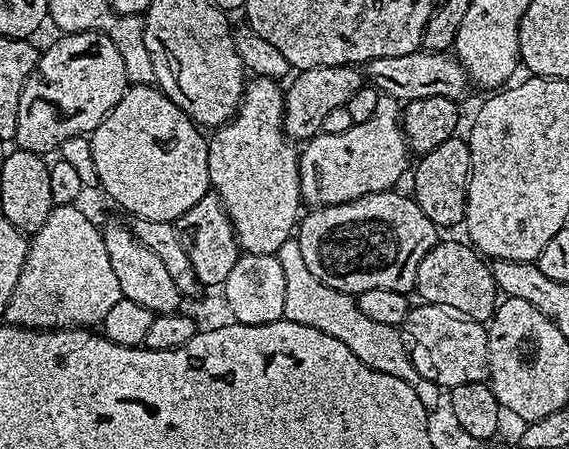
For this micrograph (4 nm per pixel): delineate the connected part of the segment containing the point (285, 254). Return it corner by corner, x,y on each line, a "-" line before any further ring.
297,241
285,242
283,248
277,250
276,256
279,264
283,264
283,276
287,276
283,303
284,321
307,324
307,328
319,328
319,332
335,336
335,340
347,344
347,348
351,348
351,352
355,352
355,356
359,356
359,360
363,360
367,368
375,368
375,372
387,372
387,376
399,376
399,380
411,384
415,396
423,400
423,408
427,411
433,409
443,391
442,387
427,380
427,376
419,376
419,372
415,372
415,364
411,364
409,349
405,347
405,339
398,327
378,324
371,320
371,316
363,316
354,295
327,288
327,284
317,279
307,269
307,264
303,264
303,252

